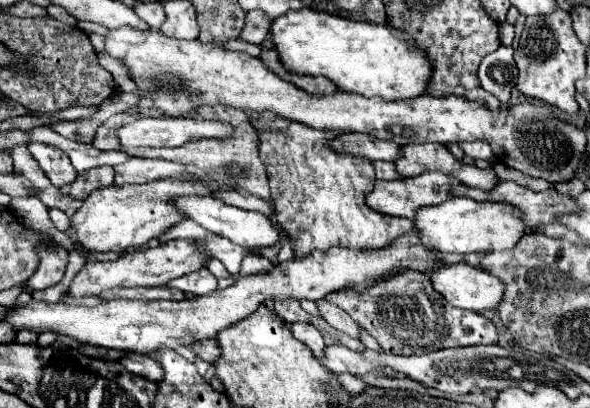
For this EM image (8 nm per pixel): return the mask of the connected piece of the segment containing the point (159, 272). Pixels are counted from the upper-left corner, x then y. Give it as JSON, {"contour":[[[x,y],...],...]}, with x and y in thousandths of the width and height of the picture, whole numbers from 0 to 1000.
{"contour":[[[290,588],[269,598],[266,608],[249,608],[239,618],[212,618],[195,642],[147,642],[141,662],[124,681],[117,725],[144,730],[144,725],[168,725],[178,711],[195,701],[205,706],[232,706],[232,701],[280,701],[286,686],[303,681],[310,672],[331,667],[347,652],[351,632],[341,627],[324,588]]]}

